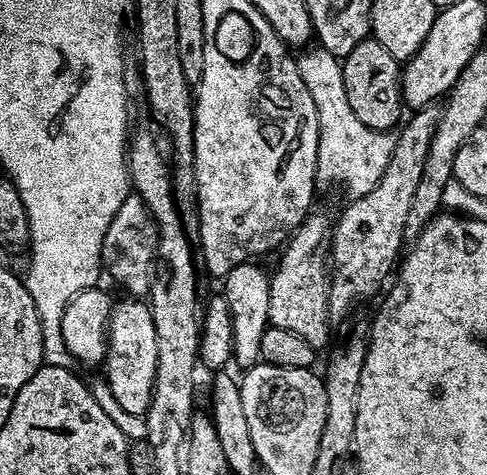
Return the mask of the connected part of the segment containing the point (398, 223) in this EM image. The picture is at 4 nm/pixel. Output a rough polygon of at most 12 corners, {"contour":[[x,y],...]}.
{"contour":[[412,112],[389,167],[329,234],[327,315],[392,276],[439,113]]}

